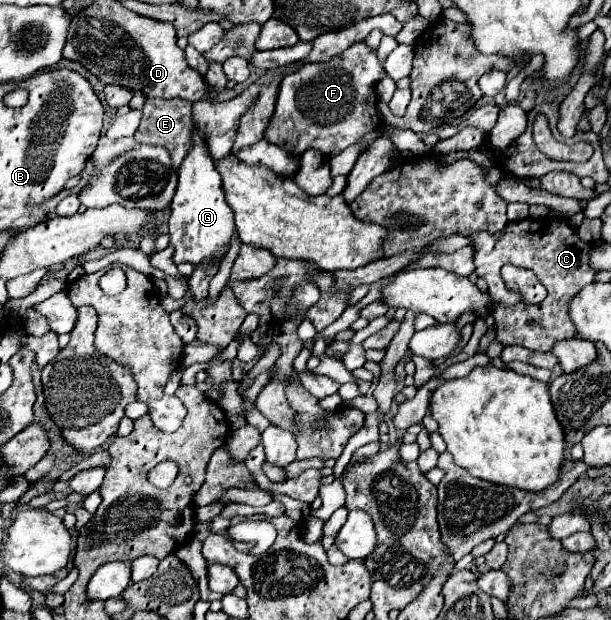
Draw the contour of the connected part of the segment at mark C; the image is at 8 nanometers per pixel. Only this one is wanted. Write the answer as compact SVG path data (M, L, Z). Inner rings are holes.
M541 217L541 219L522 219L519 221L511 221L503 232L489 234L487 232L474 232L470 237L474 243L473 263L475 263L475 273L481 275L487 285L489 285L489 293L495 295L495 301L499 303L499 307L493 311L493 319L495 319L495 331L497 331L497 341L501 345L521 345L527 347L531 351L551 351L555 343L563 341L563 339L573 339L575 337L575 325L569 319L567 313L567 303L573 297L573 293L581 291L581 287L585 287L587 283L593 283L593 275L595 271L589 267L589 243L583 243L577 237L577 231L573 229L573 225L563 219L563 217ZM505 263L513 263L517 267L525 267L535 271L535 275L539 277L539 281L547 287L547 299L541 301L539 305L525 305L521 297L507 289L503 279L501 279L501 265Z

